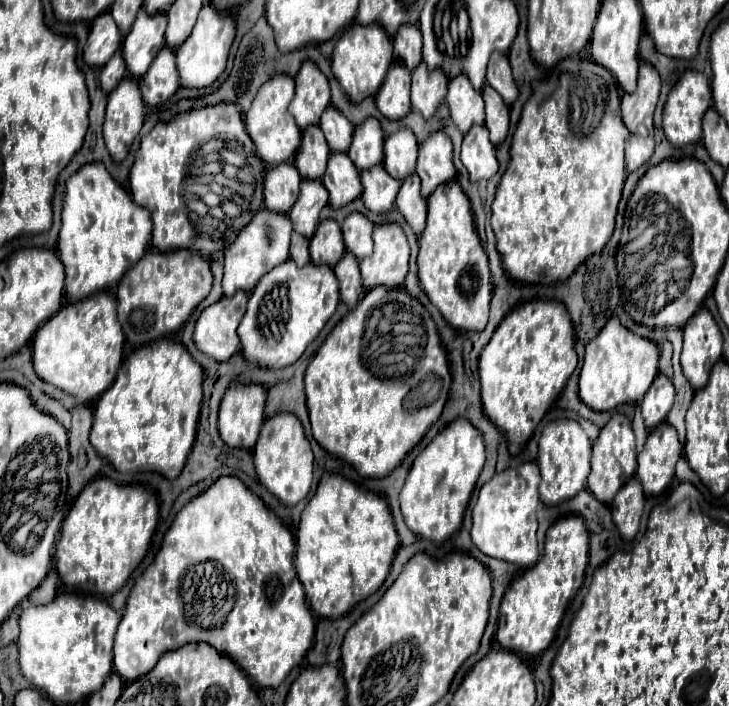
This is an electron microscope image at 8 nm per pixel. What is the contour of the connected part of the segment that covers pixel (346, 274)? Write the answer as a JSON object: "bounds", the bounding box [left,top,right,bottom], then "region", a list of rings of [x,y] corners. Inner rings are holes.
{"bounds":[333,255,365,309],"region":[[[345,255],[335,267],[333,267],[337,279],[339,279],[339,293],[341,301],[349,307],[355,309],[359,299],[363,297],[365,289],[361,287],[361,275],[359,275],[359,261],[353,259],[353,255]]]}

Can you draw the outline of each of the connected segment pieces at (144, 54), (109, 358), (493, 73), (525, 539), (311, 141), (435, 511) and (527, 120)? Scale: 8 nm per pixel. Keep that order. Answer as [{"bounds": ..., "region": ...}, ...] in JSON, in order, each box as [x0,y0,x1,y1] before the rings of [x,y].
[{"bounds":[121,9,167,77],"region":[[[141,9],[141,15],[137,15],[121,49],[127,71],[133,77],[143,77],[149,65],[153,63],[155,55],[163,49],[165,27],[167,27],[165,13],[145,15],[145,9]]]},{"bounds":[33,293,125,405],"region":[[[107,293],[91,295],[81,303],[67,303],[33,337],[35,373],[45,383],[75,397],[77,405],[95,403],[111,387],[121,365],[125,337],[115,309],[115,299]]]},{"bounds":[487,53,519,107],"region":[[[495,53],[489,61],[487,67],[487,83],[505,99],[505,103],[511,107],[515,103],[515,99],[519,97],[519,89],[513,81],[513,73],[511,73],[511,65],[507,55]]]},{"bounds":[471,463,539,569],"region":[[[523,463],[515,469],[497,473],[485,487],[479,491],[477,505],[473,509],[473,529],[471,537],[475,547],[507,563],[513,563],[521,569],[529,569],[537,563],[537,507],[539,507],[539,475],[535,463]]]},{"bounds":[295,127,329,179],"region":[[[307,127],[303,131],[301,149],[295,157],[295,167],[301,173],[303,179],[321,179],[325,175],[329,159],[329,147],[325,143],[325,137],[321,135],[319,127]]]},{"bounds":[399,419,485,545],"region":[[[455,419],[433,439],[433,443],[429,443],[429,447],[425,447],[425,451],[419,453],[405,479],[399,503],[407,527],[417,537],[429,539],[437,545],[455,535],[461,529],[463,513],[469,505],[483,463],[485,443],[481,433],[467,419]]]},{"bounds":[491,57,629,285],"region":[[[569,57],[557,81],[535,83],[533,87],[535,93],[525,103],[513,135],[509,167],[497,187],[491,225],[505,273],[521,283],[551,285],[573,275],[589,255],[599,253],[609,241],[627,177],[623,149],[629,131],[621,123],[621,93],[615,77],[593,61]]]}]

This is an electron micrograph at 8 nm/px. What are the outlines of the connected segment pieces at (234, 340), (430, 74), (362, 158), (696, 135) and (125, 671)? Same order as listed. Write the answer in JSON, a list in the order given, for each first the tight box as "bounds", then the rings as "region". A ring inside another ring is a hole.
[{"bounds":[193,291,247,363],"region":[[[237,291],[233,297],[221,297],[209,305],[197,319],[193,341],[201,353],[209,359],[223,363],[239,351],[237,325],[247,311],[247,295]]]},{"bounds":[411,63,449,121],"region":[[[421,63],[413,71],[411,105],[415,111],[423,115],[425,121],[429,121],[437,113],[437,109],[445,103],[447,83],[449,79],[445,77],[443,71],[429,71],[425,63]]]},{"bounds":[347,119,385,171],"region":[[[367,119],[365,123],[361,123],[361,127],[355,127],[353,143],[347,155],[359,171],[367,171],[369,167],[383,163],[383,141],[385,137],[381,135],[377,119]]]},{"bounds":[663,71,711,147],"region":[[[685,71],[683,77],[671,89],[663,109],[663,131],[673,147],[683,147],[683,145],[701,141],[701,133],[703,133],[701,121],[709,105],[711,105],[711,87],[709,87],[707,75],[699,71]]]},{"bounds":[113,477,315,689],"region":[[[221,477],[205,493],[201,493],[199,497],[195,497],[193,501],[189,501],[175,515],[169,531],[163,537],[163,543],[161,543],[159,553],[155,555],[153,563],[143,571],[143,575],[137,579],[135,587],[131,589],[129,599],[127,599],[125,613],[121,617],[121,623],[119,623],[119,629],[117,629],[117,635],[115,635],[115,659],[113,659],[115,673],[121,675],[125,681],[135,681],[135,679],[143,677],[145,673],[149,673],[165,651],[175,651],[177,647],[183,647],[185,643],[205,641],[211,647],[215,647],[221,655],[233,659],[247,673],[247,677],[255,685],[259,685],[259,687],[273,687],[273,689],[279,687],[281,681],[289,675],[289,671],[303,661],[307,649],[313,643],[313,635],[315,635],[315,621],[313,621],[311,609],[307,605],[307,599],[305,599],[305,591],[301,587],[301,581],[297,579],[295,563],[293,561],[295,561],[295,537],[293,537],[293,533],[237,477]]]}]

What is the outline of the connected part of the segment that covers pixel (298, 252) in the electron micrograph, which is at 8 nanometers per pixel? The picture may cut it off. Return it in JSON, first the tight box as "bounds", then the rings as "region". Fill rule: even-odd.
{"bounds":[289,231,309,267],"region":[[[293,231],[293,235],[291,235],[289,259],[293,259],[297,263],[297,267],[303,267],[309,263],[309,241],[297,231]]]}

